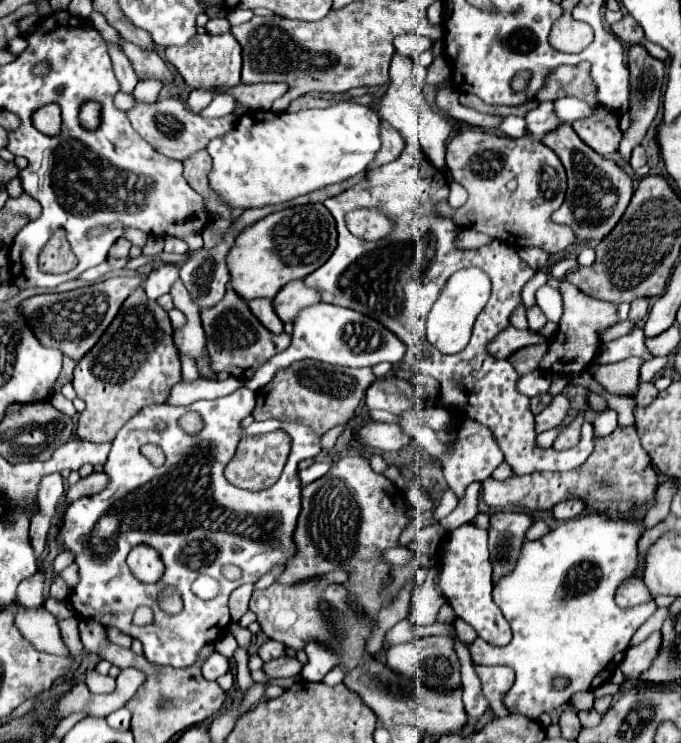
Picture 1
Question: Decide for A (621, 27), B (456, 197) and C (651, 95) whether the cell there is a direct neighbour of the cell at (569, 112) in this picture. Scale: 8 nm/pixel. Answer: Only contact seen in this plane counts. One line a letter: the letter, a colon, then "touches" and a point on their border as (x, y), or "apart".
A: apart
B: apart
C: apart

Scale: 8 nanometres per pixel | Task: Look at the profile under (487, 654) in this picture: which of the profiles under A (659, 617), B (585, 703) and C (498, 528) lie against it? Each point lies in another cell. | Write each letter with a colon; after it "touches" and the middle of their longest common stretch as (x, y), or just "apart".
A: touches (641, 625)
B: touches (578, 692)
C: touches (514, 566)

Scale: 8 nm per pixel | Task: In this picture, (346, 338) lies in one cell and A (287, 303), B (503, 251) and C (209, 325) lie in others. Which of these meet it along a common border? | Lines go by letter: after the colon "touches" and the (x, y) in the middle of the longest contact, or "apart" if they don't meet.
A: touches (304, 308)
B: touches (375, 320)
C: touches (268, 359)

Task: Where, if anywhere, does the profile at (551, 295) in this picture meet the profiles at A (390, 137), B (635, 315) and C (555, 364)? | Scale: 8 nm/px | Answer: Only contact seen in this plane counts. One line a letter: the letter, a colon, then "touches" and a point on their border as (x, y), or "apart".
A: apart
B: apart
C: touches (563, 304)

